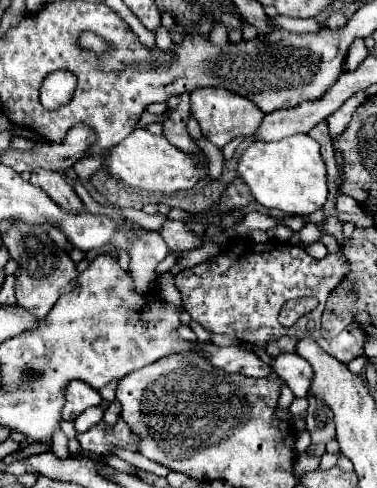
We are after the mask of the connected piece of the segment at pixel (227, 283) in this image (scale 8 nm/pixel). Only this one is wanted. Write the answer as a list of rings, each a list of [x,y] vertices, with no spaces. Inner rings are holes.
[[[281,245],[281,259],[245,259],[241,261],[241,267],[203,263],[179,273],[175,277],[175,285],[181,293],[183,309],[207,331],[265,347],[267,341],[281,335],[301,337],[301,329],[305,329],[309,317],[319,323],[325,301],[341,277],[345,277],[345,257],[341,257],[341,253],[329,253],[325,259],[313,259],[301,247]],[[295,297],[317,297],[319,307],[301,317],[293,327],[283,327],[277,319],[279,311],[283,303]]]

